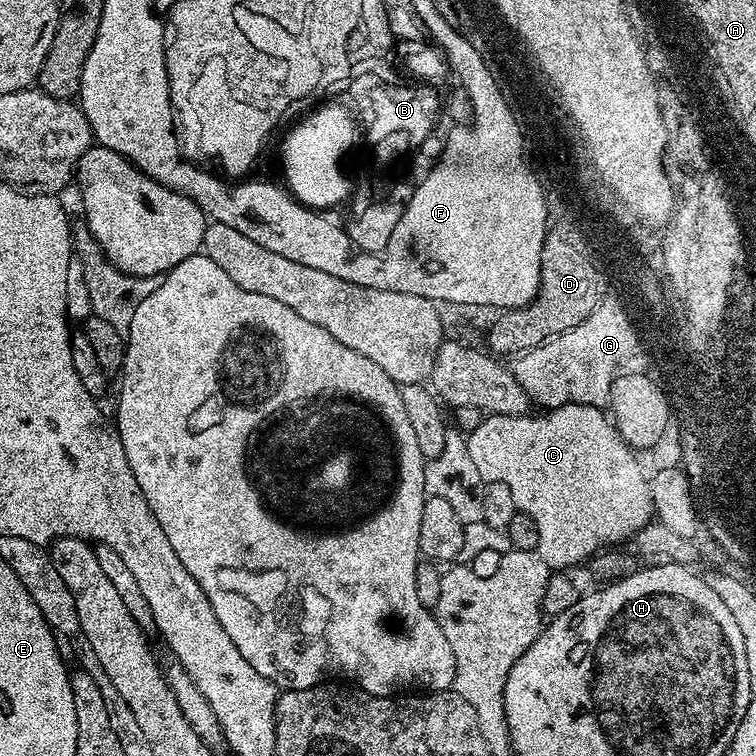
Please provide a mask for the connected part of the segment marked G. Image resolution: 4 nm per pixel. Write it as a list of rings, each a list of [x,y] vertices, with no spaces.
[[[605,298],[600,305],[586,318],[586,322],[578,322],[565,332],[551,336],[545,344],[532,348],[529,352],[519,353],[511,361],[510,367],[518,386],[528,396],[533,405],[541,404],[541,409],[551,410],[567,404],[589,404],[595,408],[604,408],[610,398],[610,390],[616,377],[625,372],[644,372],[646,366],[645,346],[641,333],[637,331],[627,310],[619,299]]]

